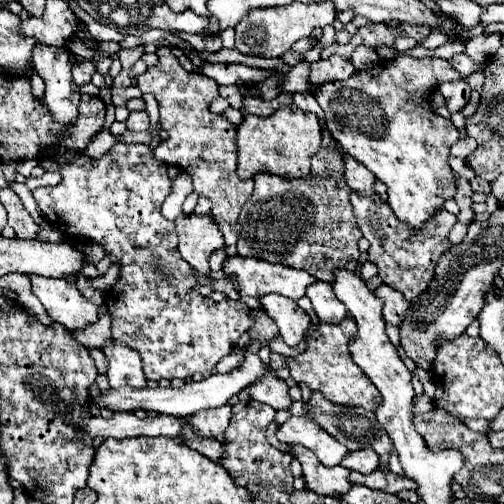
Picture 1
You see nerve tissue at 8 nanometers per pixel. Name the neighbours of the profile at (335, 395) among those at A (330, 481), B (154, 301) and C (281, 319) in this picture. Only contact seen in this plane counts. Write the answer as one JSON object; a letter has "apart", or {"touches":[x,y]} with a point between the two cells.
{"A":"apart","B":"apart","C":{"touches":[306,332]}}

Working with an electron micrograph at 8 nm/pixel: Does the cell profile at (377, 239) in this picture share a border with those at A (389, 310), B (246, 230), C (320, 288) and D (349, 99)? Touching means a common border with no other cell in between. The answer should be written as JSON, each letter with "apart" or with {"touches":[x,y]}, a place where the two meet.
{"A":{"touches":[397,291]},"B":{"touches":[355,215]},"C":"apart","D":{"touches":[405,223]}}

